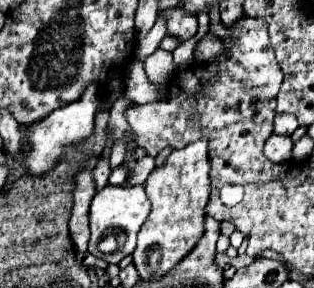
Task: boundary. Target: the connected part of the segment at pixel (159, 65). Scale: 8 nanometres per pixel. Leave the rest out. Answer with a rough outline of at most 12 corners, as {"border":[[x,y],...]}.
{"border":[[157,49],[145,59],[151,83],[165,85],[175,73],[173,55]]}

